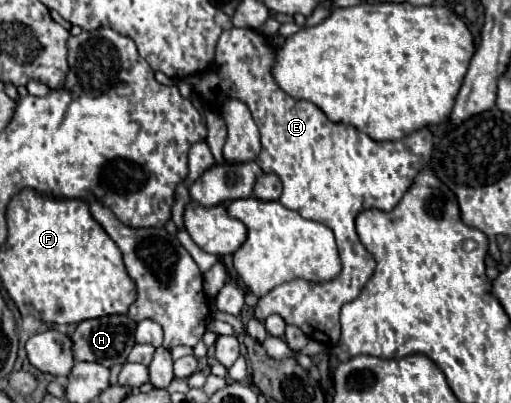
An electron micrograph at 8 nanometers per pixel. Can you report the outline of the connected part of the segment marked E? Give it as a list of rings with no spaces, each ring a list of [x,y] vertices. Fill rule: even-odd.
[[[227,29],[219,37],[211,69],[191,75],[189,83],[201,103],[211,109],[219,111],[229,97],[239,97],[247,103],[261,133],[257,163],[263,171],[275,171],[283,183],[279,203],[305,219],[325,223],[337,239],[343,269],[335,279],[325,283],[309,283],[303,279],[287,281],[259,299],[255,317],[265,321],[277,313],[287,325],[299,327],[309,339],[335,347],[341,335],[341,307],[359,295],[375,269],[373,255],[357,237],[355,219],[365,209],[391,211],[399,203],[419,171],[429,165],[433,133],[429,127],[421,127],[397,141],[373,141],[351,125],[333,123],[317,105],[295,101],[279,89],[269,73],[273,53],[267,37],[255,29]]]

